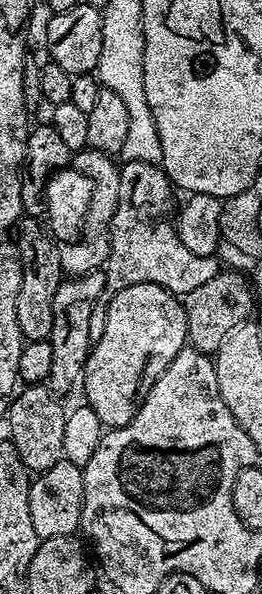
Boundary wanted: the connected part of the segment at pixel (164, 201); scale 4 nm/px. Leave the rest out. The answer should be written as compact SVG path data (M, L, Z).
M152 162L121 163L118 203L110 221L110 255L106 257L104 267L107 291L147 282L175 296L185 296L200 288L200 284L208 284L212 276L220 273L217 257L196 256L196 252L180 244L173 193L172 183L161 165Z

